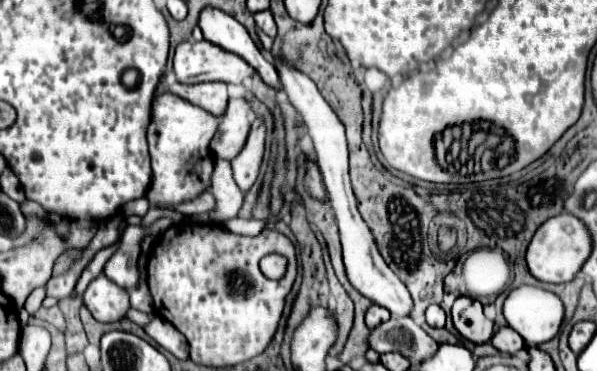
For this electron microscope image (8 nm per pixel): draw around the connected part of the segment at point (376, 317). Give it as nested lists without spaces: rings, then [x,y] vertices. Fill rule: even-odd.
[[[372,304],[372,306],[368,308],[368,312],[366,312],[366,326],[372,330],[372,328],[376,328],[378,324],[386,322],[388,318],[390,318],[390,312],[388,312],[386,308]]]

